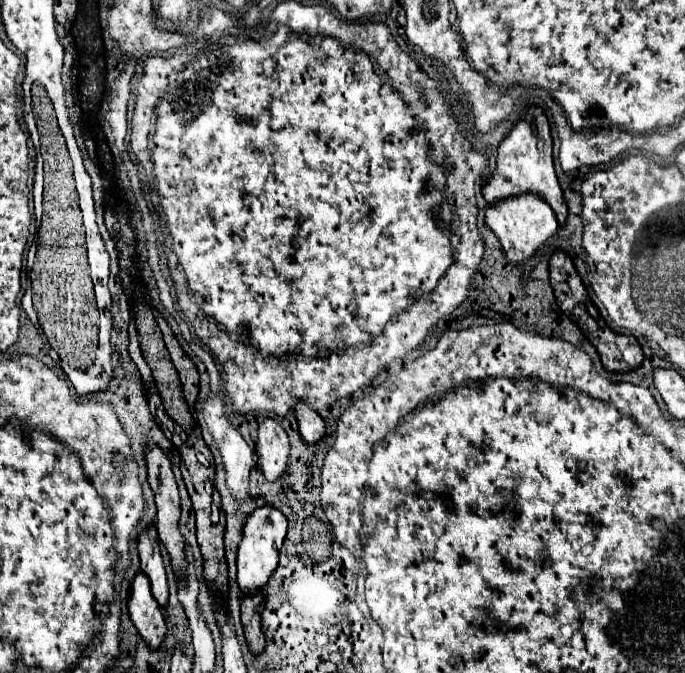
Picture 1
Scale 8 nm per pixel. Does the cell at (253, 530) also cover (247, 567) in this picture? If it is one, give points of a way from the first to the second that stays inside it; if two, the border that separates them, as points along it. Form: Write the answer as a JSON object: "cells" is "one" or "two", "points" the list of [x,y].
{"cells":"one","points":[[250,548]]}

